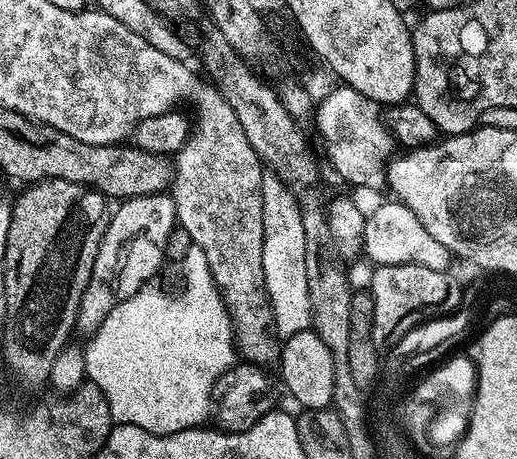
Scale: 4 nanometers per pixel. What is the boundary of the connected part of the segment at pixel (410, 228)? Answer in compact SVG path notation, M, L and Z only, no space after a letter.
M400 201L393 203L383 203L374 212L368 214L366 223L366 235L364 237L364 252L366 256L370 256L376 266L380 265L421 265L429 267L431 270L441 270L448 272L452 267L453 255L448 251L448 248L437 242L437 239L430 235L417 215L411 208Z

